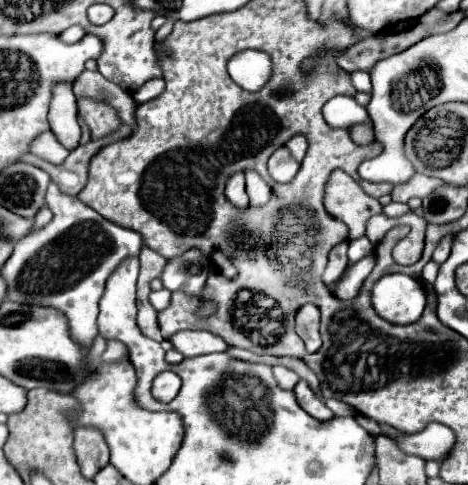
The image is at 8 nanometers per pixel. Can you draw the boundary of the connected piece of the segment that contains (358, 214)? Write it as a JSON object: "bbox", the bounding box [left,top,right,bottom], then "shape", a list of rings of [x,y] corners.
{"bbox":[326,170,382,238],"shape":[[[336,170],[326,186],[326,210],[340,218],[348,230],[350,238],[360,238],[366,232],[366,222],[374,214],[382,212],[382,204],[376,198],[366,196],[362,188],[342,170]]]}

